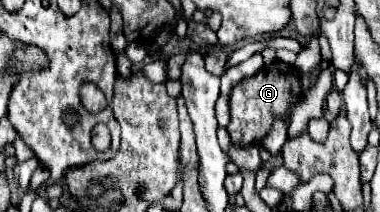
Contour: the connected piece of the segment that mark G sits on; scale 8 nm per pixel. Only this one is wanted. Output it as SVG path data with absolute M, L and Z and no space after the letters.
M279 60L273 66L263 68L255 76L249 76L237 82L235 88L231 90L231 100L229 100L231 122L227 126L227 132L233 144L243 146L243 148L253 146L255 142L261 142L269 134L277 118L291 122L293 110L301 104L301 94L303 94L303 86L301 86L301 78L297 70Z

